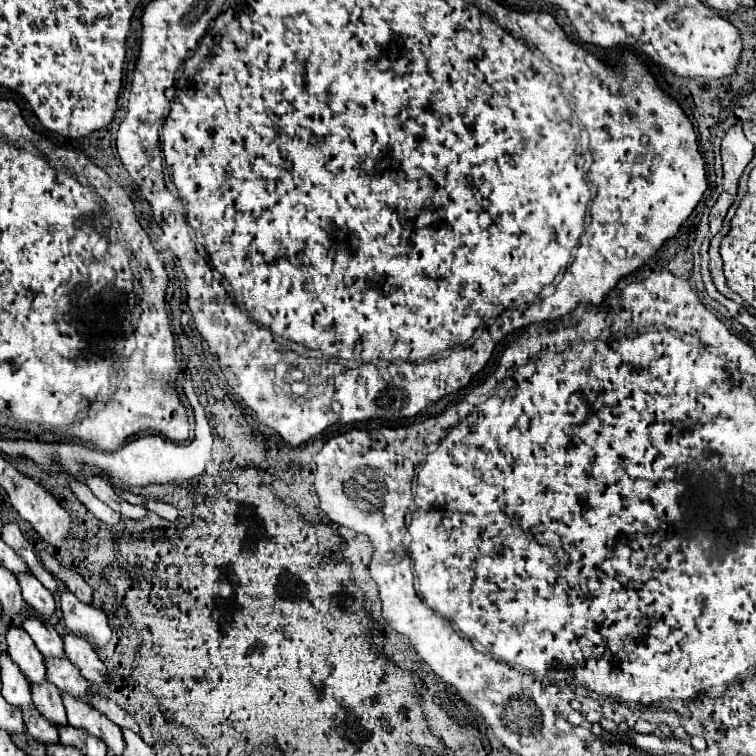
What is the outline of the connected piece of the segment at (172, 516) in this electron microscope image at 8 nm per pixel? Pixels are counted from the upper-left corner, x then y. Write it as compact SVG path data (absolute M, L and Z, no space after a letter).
M143 499L143 505L151 511L151 513L157 513L159 517L167 519L167 521L175 521L177 519L177 509L169 503L163 503L163 501L155 501L155 499Z

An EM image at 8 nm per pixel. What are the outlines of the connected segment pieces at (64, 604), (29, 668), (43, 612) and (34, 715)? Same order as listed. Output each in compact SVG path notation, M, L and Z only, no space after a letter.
M69 589L61 593L61 609L65 625L71 633L87 637L95 647L101 647L111 639L107 615L91 603L79 601Z
M11 625L7 629L7 651L11 653L11 659L19 665L21 673L27 677L31 683L41 683L45 681L45 665L43 665L43 655L27 635L17 625Z
M19 573L17 581L23 591L23 599L41 615L41 617L51 617L55 611L55 601L53 595L39 585L39 579L33 573Z
M23 707L21 713L23 713L25 729L27 729L27 733L31 737L35 737L41 743L55 743L55 741L59 741L57 727L51 721L47 721L35 707Z

